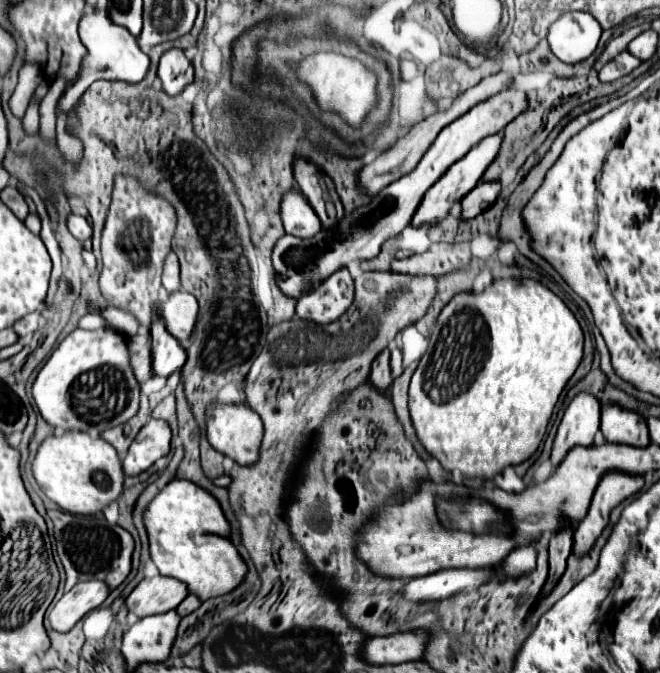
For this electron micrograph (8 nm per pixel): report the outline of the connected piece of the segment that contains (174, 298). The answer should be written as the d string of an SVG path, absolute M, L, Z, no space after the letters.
M186 291L170 293L168 299L158 309L158 317L164 321L168 333L172 333L178 341L186 339L192 333L196 315L198 315L198 301L194 295Z

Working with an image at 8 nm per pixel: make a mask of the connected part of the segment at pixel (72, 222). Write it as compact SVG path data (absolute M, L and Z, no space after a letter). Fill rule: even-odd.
M70 213L66 223L68 223L68 229L70 229L70 233L72 233L72 235L74 235L78 241L84 241L84 239L88 239L88 237L92 235L92 229L90 229L88 221L86 221L82 215Z

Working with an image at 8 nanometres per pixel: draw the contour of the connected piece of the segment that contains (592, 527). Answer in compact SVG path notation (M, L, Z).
M616 469L606 471L594 491L586 517L576 525L572 551L576 551L578 555L588 553L588 549L594 545L594 541L606 527L612 507L616 507L622 499L640 491L642 485L644 485L642 475L630 475Z

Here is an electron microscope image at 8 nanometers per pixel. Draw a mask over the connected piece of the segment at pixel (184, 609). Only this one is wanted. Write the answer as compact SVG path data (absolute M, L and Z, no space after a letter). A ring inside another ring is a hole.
M190 593L190 595L188 595L188 597L186 597L178 607L176 607L176 613L178 613L180 617L184 617L184 615L192 613L194 609L198 609L198 607L200 607L200 603L202 603L202 601L200 601L196 595L192 595L192 593Z

